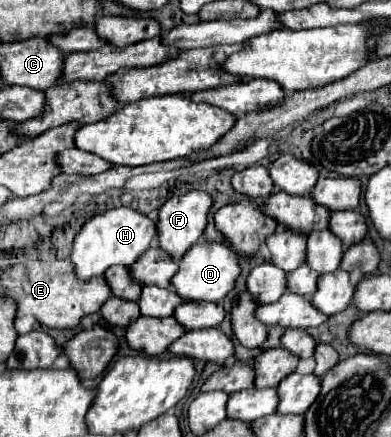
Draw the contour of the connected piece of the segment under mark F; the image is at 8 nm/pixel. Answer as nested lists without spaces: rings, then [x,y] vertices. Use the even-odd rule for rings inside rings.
[[[192,190],[188,194],[174,196],[174,198],[166,200],[158,208],[158,222],[156,222],[156,226],[158,226],[158,246],[164,252],[168,252],[172,258],[180,260],[184,256],[184,252],[202,236],[210,206],[212,206],[210,194],[198,192],[198,190]]]

